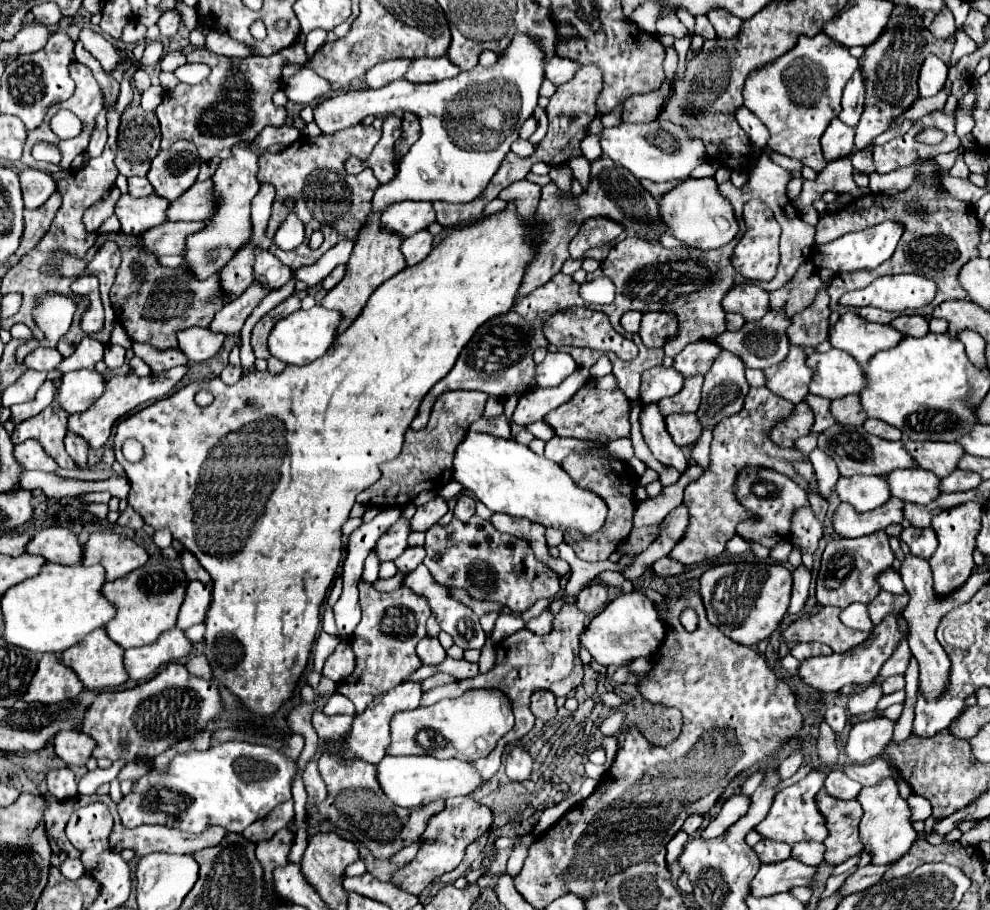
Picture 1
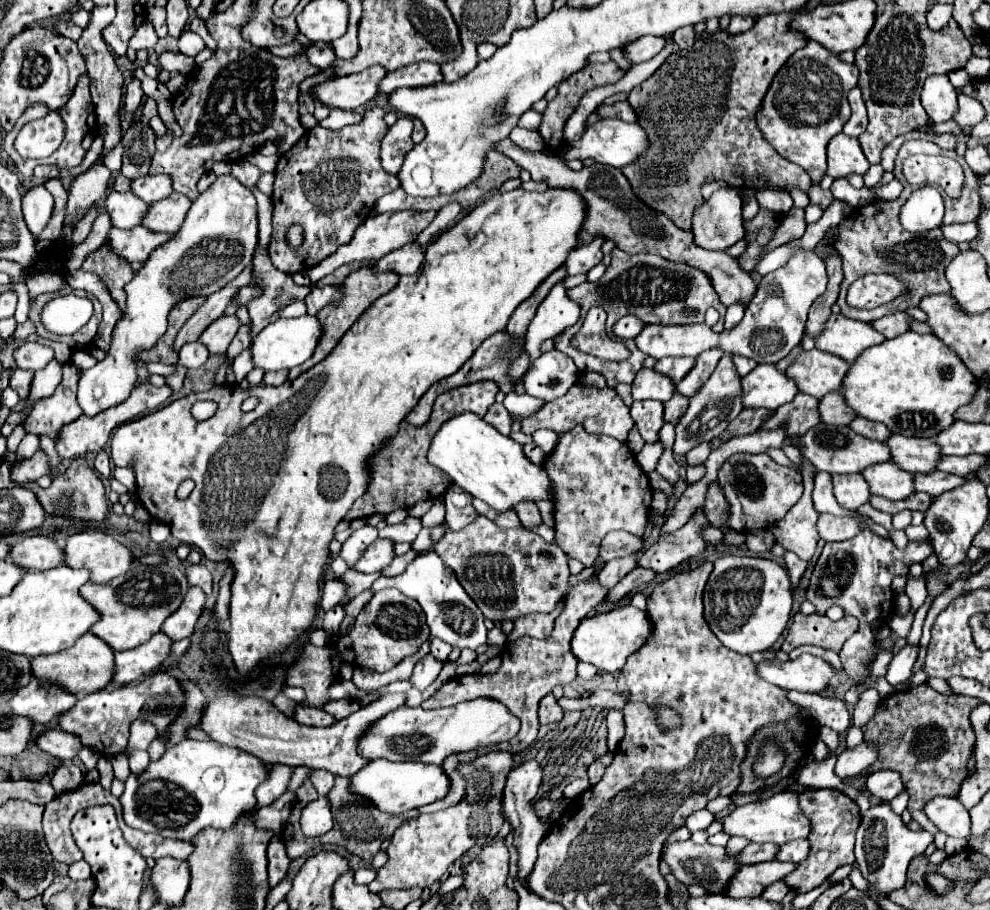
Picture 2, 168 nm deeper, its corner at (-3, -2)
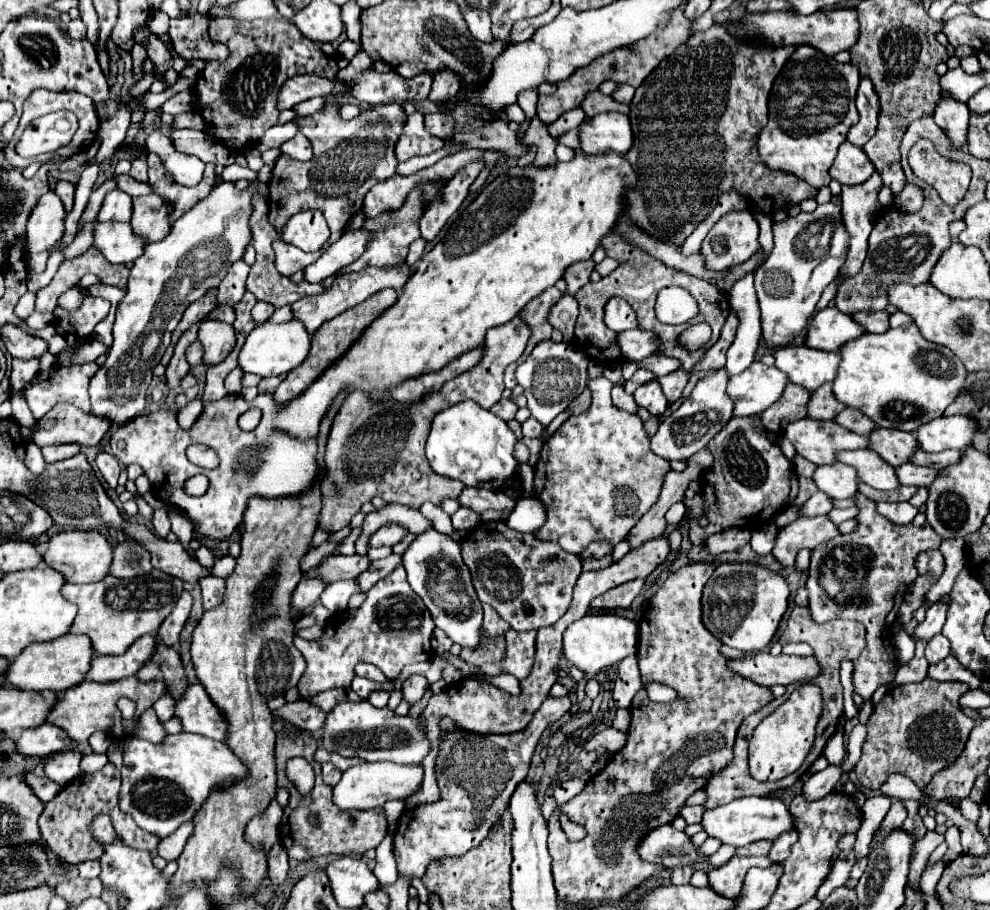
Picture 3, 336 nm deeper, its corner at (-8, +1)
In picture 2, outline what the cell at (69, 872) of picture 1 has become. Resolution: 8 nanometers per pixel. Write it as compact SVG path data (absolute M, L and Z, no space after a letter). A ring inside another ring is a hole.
M79 860L75 864L69 866L69 878L73 880L85 880L85 878L91 878L91 868L85 860Z

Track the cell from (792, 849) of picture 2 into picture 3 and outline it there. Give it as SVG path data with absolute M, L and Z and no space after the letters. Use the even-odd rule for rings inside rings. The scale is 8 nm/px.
M790 831L790 833L782 833L782 837L778 837L770 849L770 859L774 863L782 863L788 859L792 845L798 841L798 831Z

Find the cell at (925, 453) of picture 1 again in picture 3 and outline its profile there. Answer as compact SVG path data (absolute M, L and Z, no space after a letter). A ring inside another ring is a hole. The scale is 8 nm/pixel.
M874 429L870 435L870 449L880 453L884 461L888 461L892 467L900 467L902 463L908 463L910 457L918 451L918 441L914 433L898 431L898 429Z

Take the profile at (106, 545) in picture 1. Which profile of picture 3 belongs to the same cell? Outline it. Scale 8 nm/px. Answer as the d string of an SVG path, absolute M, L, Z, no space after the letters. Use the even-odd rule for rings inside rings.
M74 529L74 531L56 533L50 539L50 547L44 553L44 561L52 569L58 569L68 583L96 583L110 573L112 555L114 555L114 545L100 531Z

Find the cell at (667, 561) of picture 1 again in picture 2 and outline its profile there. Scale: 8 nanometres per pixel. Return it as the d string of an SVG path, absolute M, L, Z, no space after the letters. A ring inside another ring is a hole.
M635 568L635 570L631 570L621 582L617 582L615 584L615 588L611 588L609 590L609 594L607 594L607 602L621 602L627 594L631 594L631 592L635 592L635 590L639 590L643 584L647 584L647 582L651 582L651 580L655 580L655 576L657 574L653 574L653 570L645 570L645 568Z

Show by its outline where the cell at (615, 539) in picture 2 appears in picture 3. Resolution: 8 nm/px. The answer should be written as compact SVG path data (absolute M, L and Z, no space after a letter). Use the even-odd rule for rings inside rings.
M594 541L590 547L586 547L586 553L582 553L582 559L586 559L586 557L602 559L602 557L610 555L612 549L614 549L614 547L610 545L610 541Z

